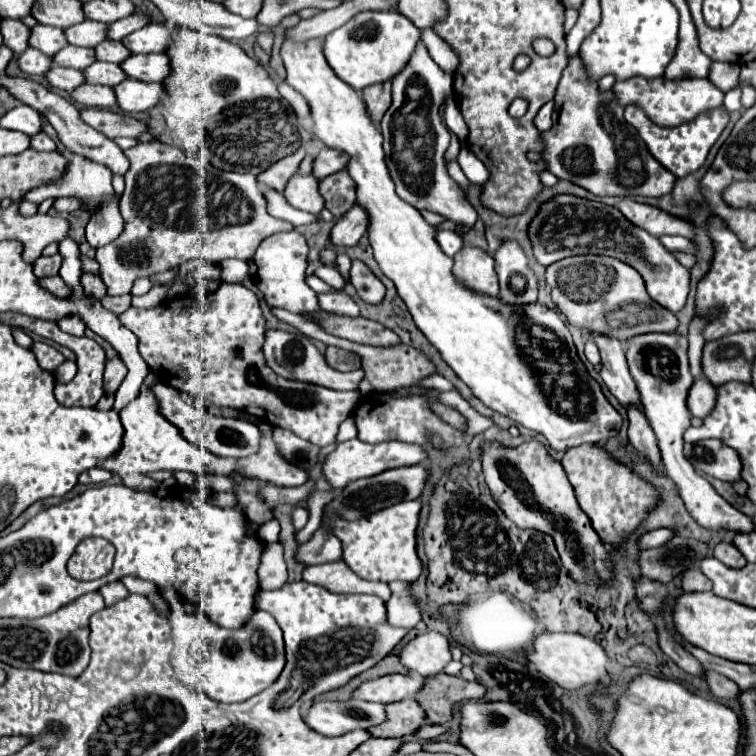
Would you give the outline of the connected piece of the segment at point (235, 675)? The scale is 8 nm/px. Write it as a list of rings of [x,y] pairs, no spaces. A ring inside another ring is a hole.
[[[178,594],[164,600],[170,608],[170,614],[166,618],[168,626],[172,626],[172,668],[174,678],[180,684],[194,688],[198,694],[208,694],[216,702],[232,704],[260,694],[260,690],[266,690],[266,686],[274,684],[282,674],[286,664],[284,640],[282,630],[272,614],[256,610],[252,620],[242,630],[210,630],[204,634],[204,628],[208,628],[204,626],[208,618],[204,618],[204,614],[195,614],[190,602],[184,602]],[[254,650],[268,652],[260,654]],[[198,688],[204,691],[196,691]]]

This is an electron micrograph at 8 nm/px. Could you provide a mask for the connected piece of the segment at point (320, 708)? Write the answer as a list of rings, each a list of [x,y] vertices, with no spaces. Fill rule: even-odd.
[[[362,700],[316,702],[304,716],[306,726],[322,736],[342,736],[354,728],[370,728],[384,720],[384,706]]]

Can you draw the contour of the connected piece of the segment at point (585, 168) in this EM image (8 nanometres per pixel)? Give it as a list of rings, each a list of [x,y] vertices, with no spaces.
[[[572,58],[568,62],[566,70],[562,72],[560,84],[556,88],[554,102],[556,102],[554,124],[548,132],[540,134],[542,142],[544,142],[544,150],[542,152],[528,152],[530,162],[544,162],[546,168],[554,176],[558,176],[560,180],[574,182],[574,184],[586,188],[588,192],[592,192],[596,196],[660,198],[660,196],[672,192],[676,176],[672,176],[672,172],[664,170],[664,166],[660,166],[660,162],[656,162],[652,158],[652,154],[648,154],[648,148],[644,146],[644,140],[636,134],[636,128],[630,126],[624,120],[624,108],[618,106],[612,90],[598,92],[598,84],[590,82],[586,78],[580,58]]]

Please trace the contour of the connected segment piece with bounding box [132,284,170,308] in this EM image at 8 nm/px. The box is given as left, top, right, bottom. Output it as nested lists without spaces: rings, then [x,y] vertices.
[[[166,284],[166,286],[152,286],[148,294],[144,294],[144,296],[134,296],[134,298],[132,298],[132,306],[140,306],[140,308],[158,306],[160,302],[166,300],[168,292],[170,292],[170,286],[168,286],[168,284]]]

